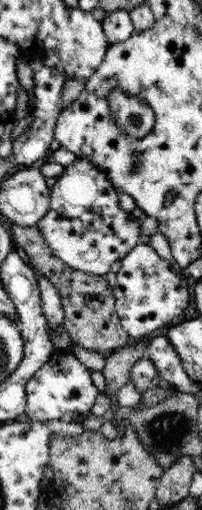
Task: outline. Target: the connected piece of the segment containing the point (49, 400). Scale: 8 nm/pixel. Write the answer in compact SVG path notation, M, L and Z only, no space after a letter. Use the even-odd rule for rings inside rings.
M54 351L49 361L28 379L26 392L27 405L24 412L29 420L53 421L57 419L81 424L90 414L91 407L100 394L89 369L69 351Z

